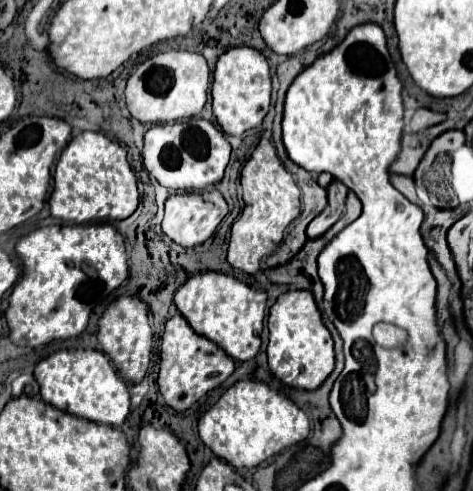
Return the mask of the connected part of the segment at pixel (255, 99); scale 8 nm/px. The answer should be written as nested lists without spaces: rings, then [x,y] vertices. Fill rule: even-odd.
[[[238,46],[224,52],[216,62],[214,82],[212,82],[212,112],[220,128],[226,134],[240,136],[242,132],[260,126],[264,116],[268,114],[270,90],[272,90],[270,68],[268,68],[268,60],[260,50]]]

